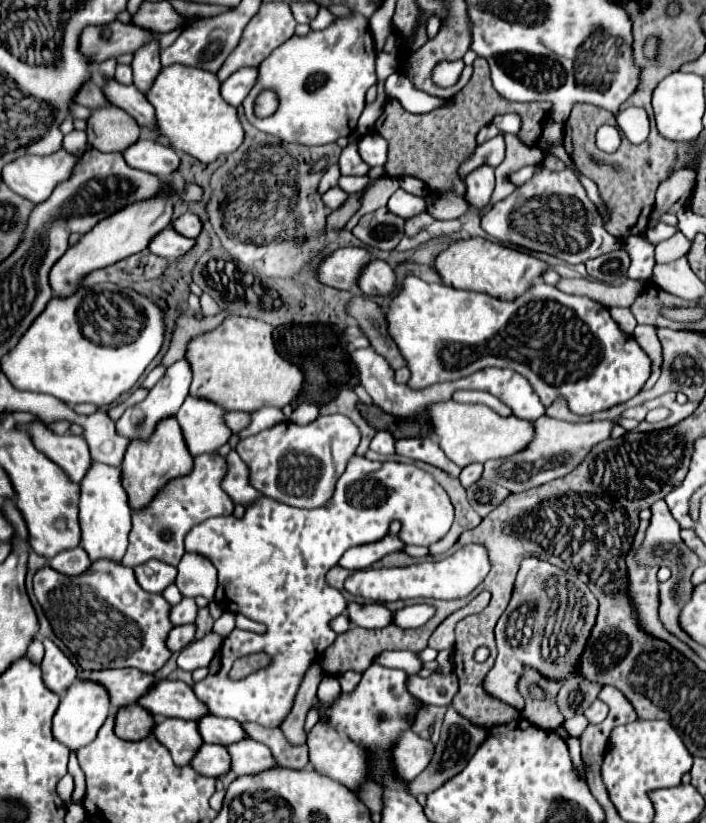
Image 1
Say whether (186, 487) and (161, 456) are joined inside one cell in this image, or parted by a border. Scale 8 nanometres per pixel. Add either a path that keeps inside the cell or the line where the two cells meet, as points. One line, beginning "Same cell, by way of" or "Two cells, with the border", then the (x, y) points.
Two cells, with the border (132, 513), (144, 510), (158, 497), (161, 490), (165, 486), (170, 485), (172, 481), (187, 477), (187, 474), (190, 474), (194, 468), (194, 459)

